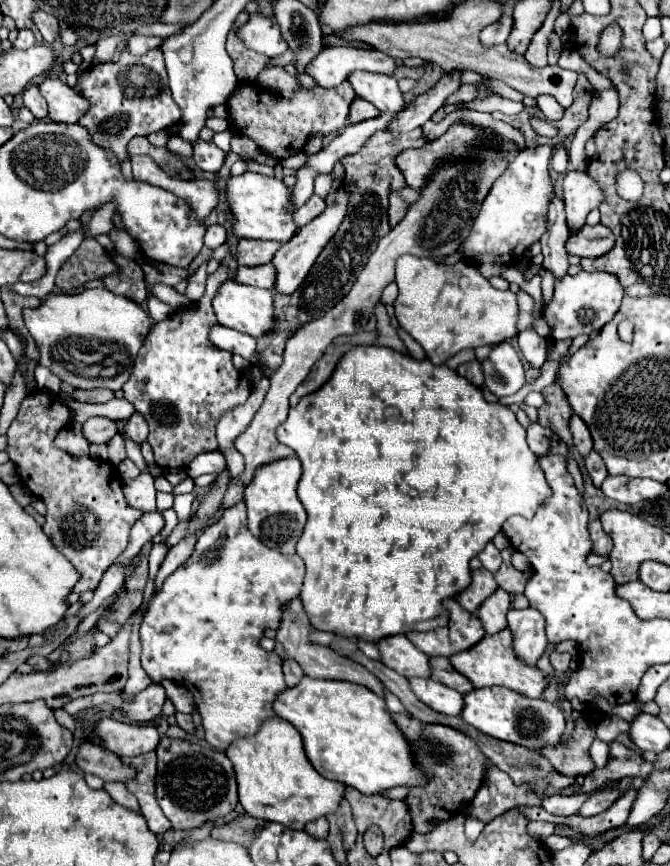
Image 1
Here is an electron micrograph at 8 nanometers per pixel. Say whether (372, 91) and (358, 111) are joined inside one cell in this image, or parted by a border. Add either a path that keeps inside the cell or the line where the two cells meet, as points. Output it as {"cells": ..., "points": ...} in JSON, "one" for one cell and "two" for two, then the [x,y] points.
{"cells":"two","points":[[357,97],[363,98],[364,100],[368,100],[368,102],[374,104],[374,106],[378,108],[378,110],[380,110],[381,113]]}

